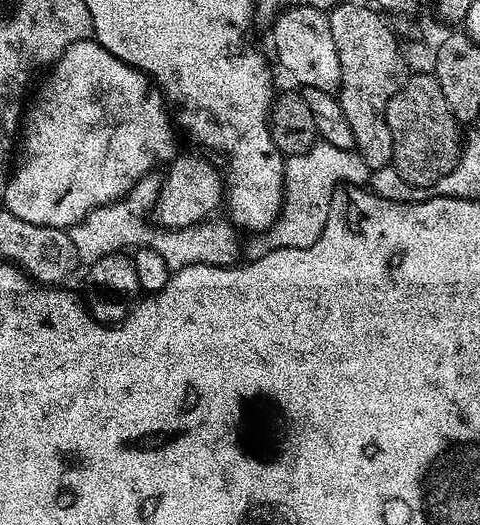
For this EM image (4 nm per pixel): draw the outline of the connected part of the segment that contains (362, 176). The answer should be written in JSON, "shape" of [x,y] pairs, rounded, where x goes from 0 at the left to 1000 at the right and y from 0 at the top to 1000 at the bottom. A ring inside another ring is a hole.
{"shape":[[[660,269],[660,274],[638,290],[638,293],[602,297],[592,310],[592,383],[583,394],[583,406],[573,423],[552,436],[542,448],[527,457],[527,486],[552,488],[571,474],[642,474],[654,467],[660,453],[667,451],[669,440],[679,438],[690,417],[683,408],[683,394],[690,389],[694,368],[708,352],[752,356],[765,352],[775,326],[758,309],[756,301],[735,284],[688,278],[675,269]],[[663,301],[700,301],[700,305],[663,305]],[[708,301],[725,301],[725,331],[708,331]],[[700,309],[700,312],[688,312]],[[692,316],[700,316],[704,331],[696,328]]]}

